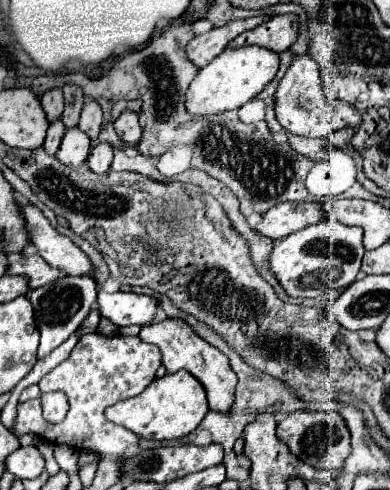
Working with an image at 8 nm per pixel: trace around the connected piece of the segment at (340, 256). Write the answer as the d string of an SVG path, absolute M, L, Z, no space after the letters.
M322 220L278 240L270 256L270 266L288 296L316 298L332 288L346 288L356 280L362 256L366 252L362 238L364 230L358 226L344 226L334 220Z

